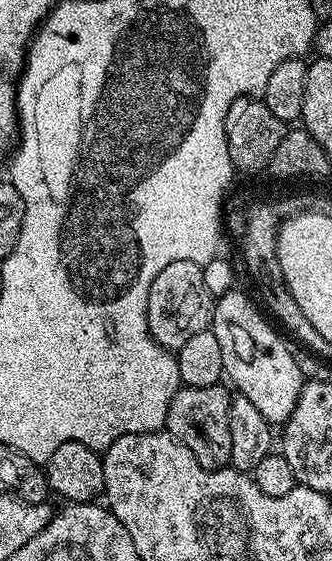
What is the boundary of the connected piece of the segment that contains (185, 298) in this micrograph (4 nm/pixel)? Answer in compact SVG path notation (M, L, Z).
M170 261L170 265L166 265L166 269L158 273L158 277L154 277L154 285L150 285L148 331L152 334L152 340L155 343L168 348L173 353L179 351L182 345L186 345L186 341L190 341L194 333L205 330L209 326L214 300L212 294L206 289L206 281L202 277L203 272L203 266L194 261Z

